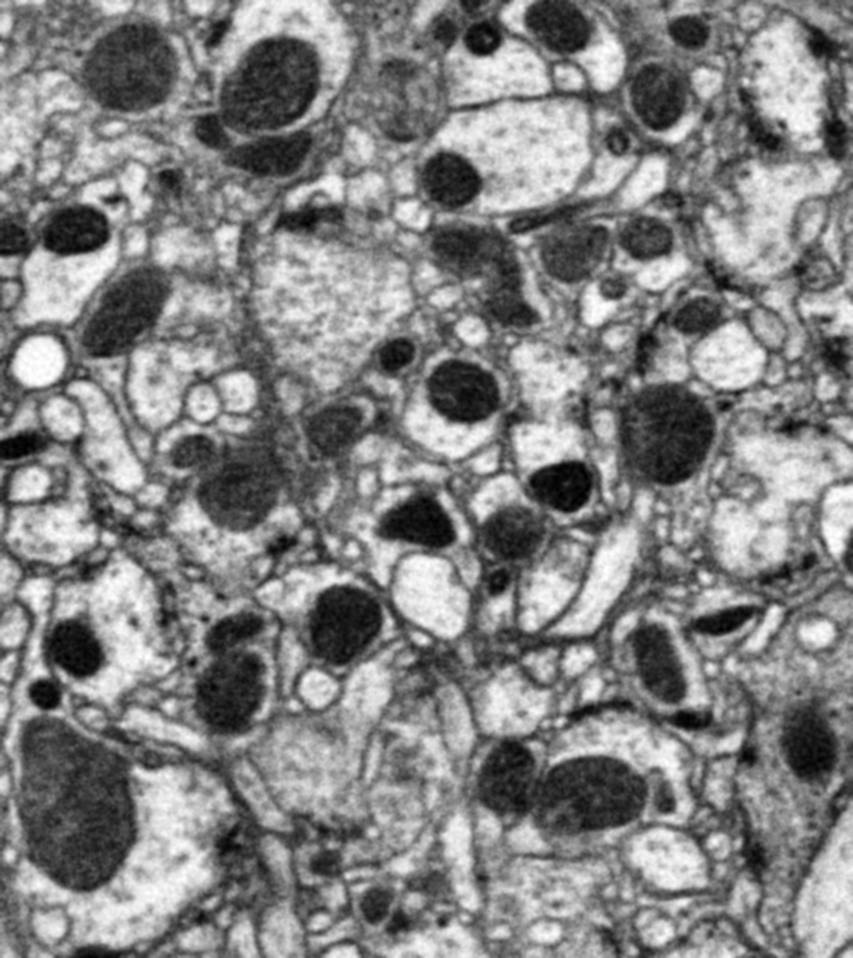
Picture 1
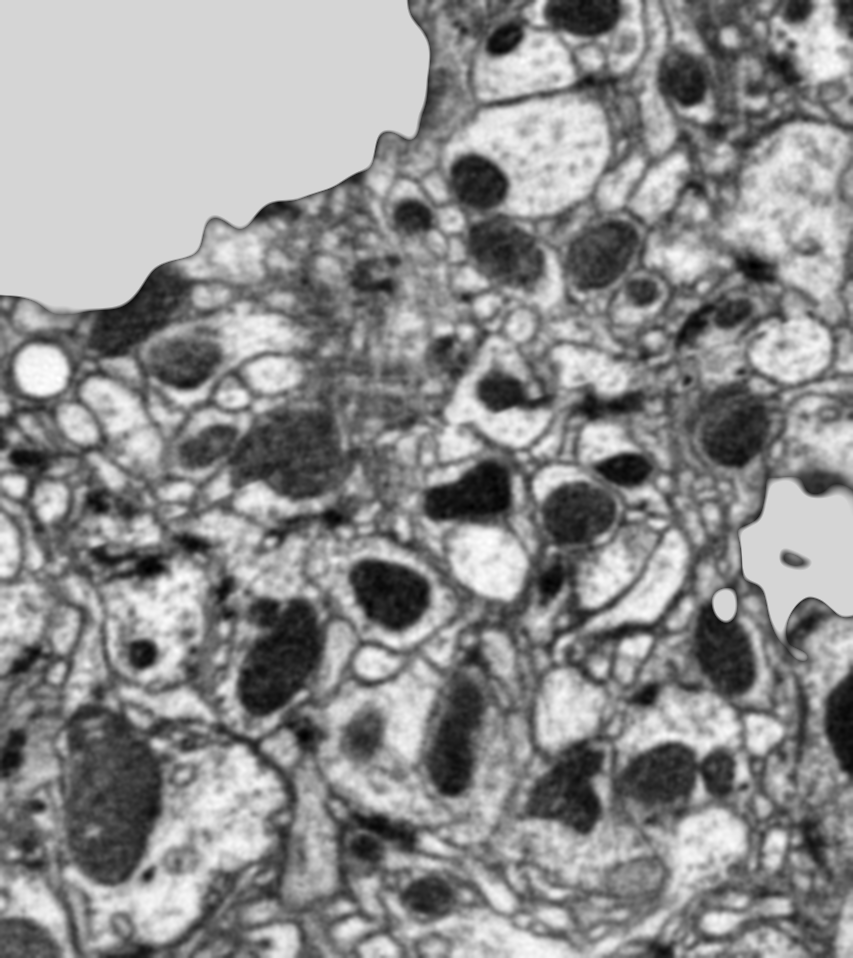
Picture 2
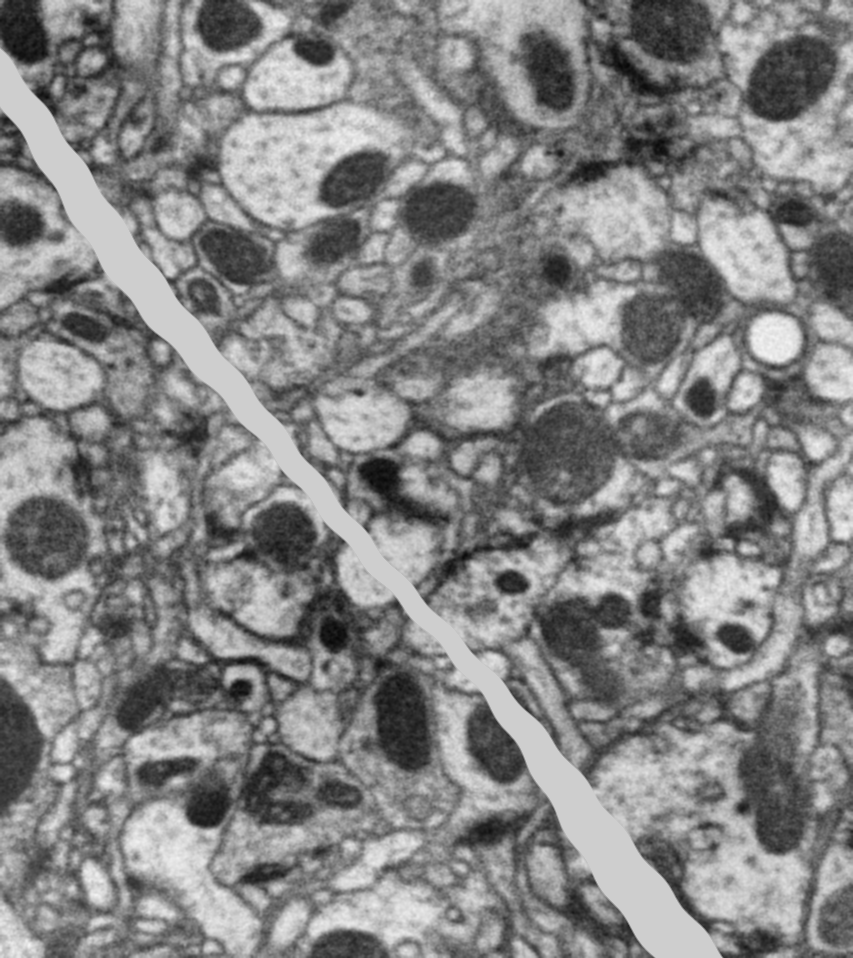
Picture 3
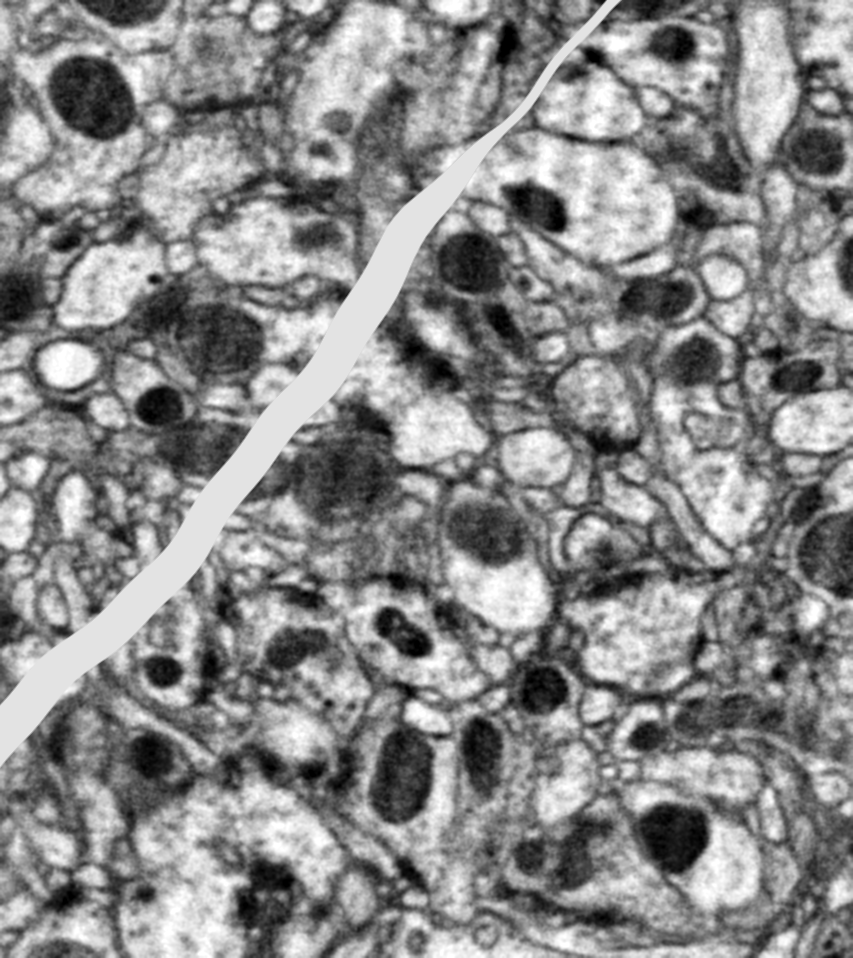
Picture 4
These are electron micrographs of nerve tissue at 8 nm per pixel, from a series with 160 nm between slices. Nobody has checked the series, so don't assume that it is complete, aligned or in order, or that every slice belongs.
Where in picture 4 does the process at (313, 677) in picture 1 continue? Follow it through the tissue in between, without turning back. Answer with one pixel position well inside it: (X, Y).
(433, 720)

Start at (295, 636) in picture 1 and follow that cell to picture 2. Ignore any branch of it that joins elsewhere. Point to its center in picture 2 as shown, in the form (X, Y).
(340, 644)

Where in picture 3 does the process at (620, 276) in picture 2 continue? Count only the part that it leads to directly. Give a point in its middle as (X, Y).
(234, 259)

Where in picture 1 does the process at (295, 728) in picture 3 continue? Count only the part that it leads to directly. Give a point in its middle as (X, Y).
(510, 706)

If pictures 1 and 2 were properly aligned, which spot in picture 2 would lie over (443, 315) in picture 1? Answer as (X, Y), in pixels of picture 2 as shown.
(484, 318)

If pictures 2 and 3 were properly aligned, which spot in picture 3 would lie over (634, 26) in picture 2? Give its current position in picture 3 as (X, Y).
(183, 52)

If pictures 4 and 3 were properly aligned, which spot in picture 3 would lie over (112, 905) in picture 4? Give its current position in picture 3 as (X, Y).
(813, 851)

